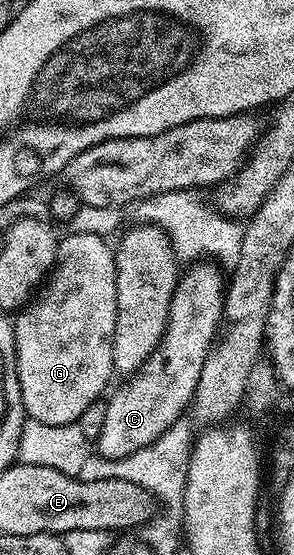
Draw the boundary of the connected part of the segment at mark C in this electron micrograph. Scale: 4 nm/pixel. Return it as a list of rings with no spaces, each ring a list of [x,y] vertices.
[[[196,261],[189,267],[192,268],[185,275],[183,272],[177,278],[166,333],[158,345],[158,349],[140,366],[140,370],[135,375],[124,381],[116,392],[113,390],[107,396],[106,421],[102,426],[101,435],[94,441],[95,454],[97,451],[104,459],[122,461],[130,453],[150,446],[156,439],[164,438],[166,429],[170,429],[170,425],[174,425],[174,421],[182,418],[192,402],[198,385],[198,377],[202,377],[202,365],[220,330],[220,321],[224,313],[226,279],[223,274],[220,276],[221,268],[212,261]]]

